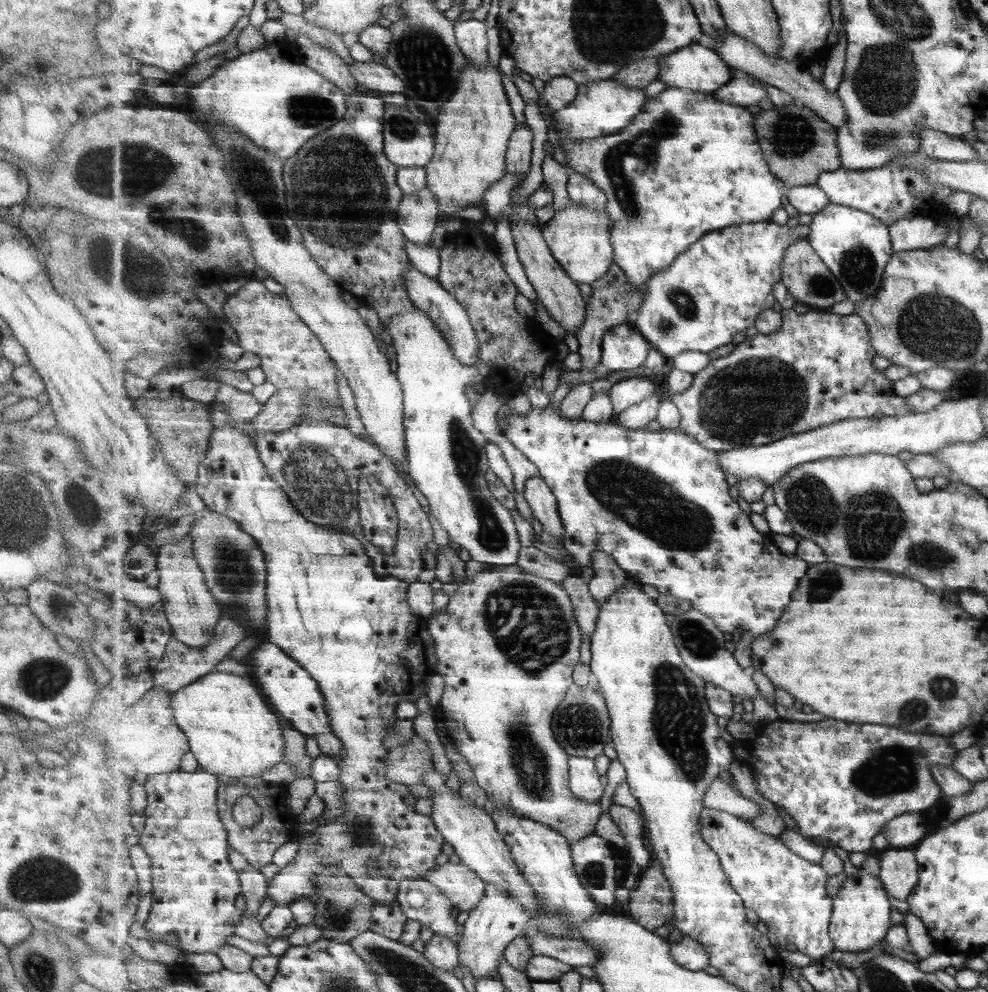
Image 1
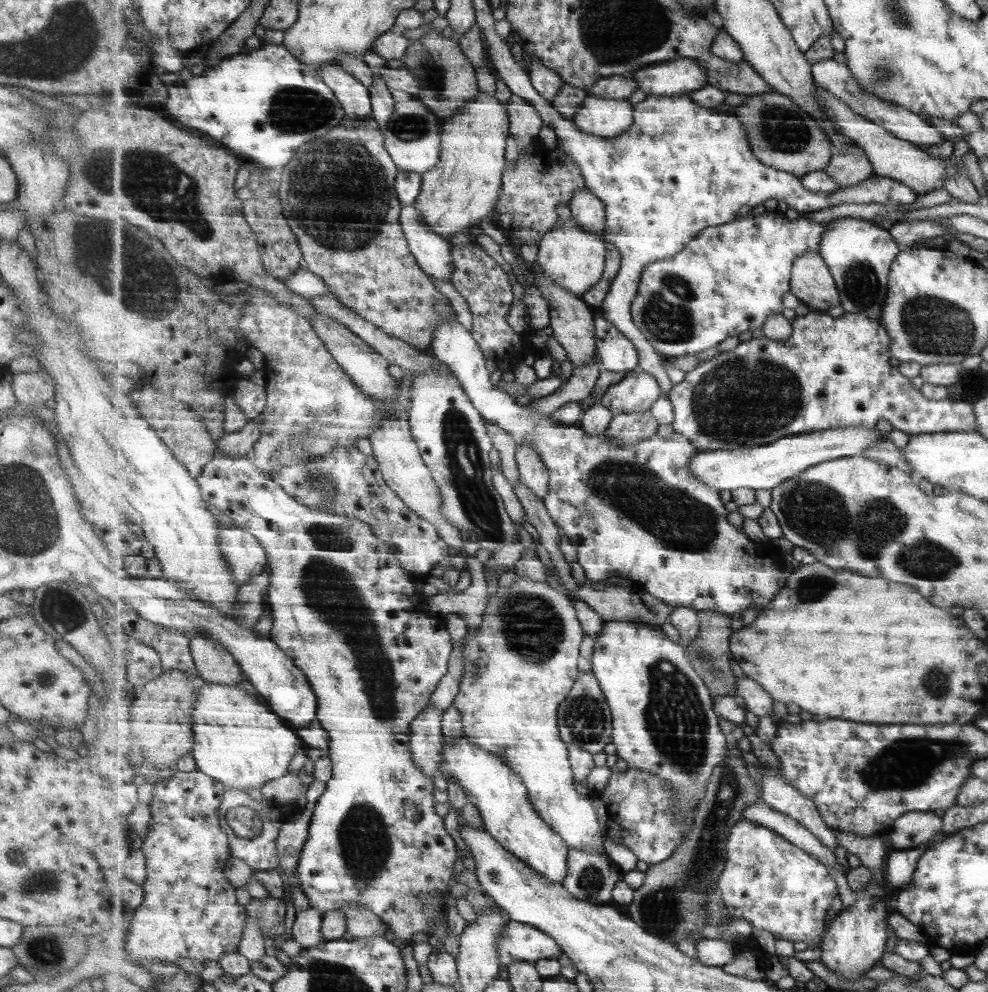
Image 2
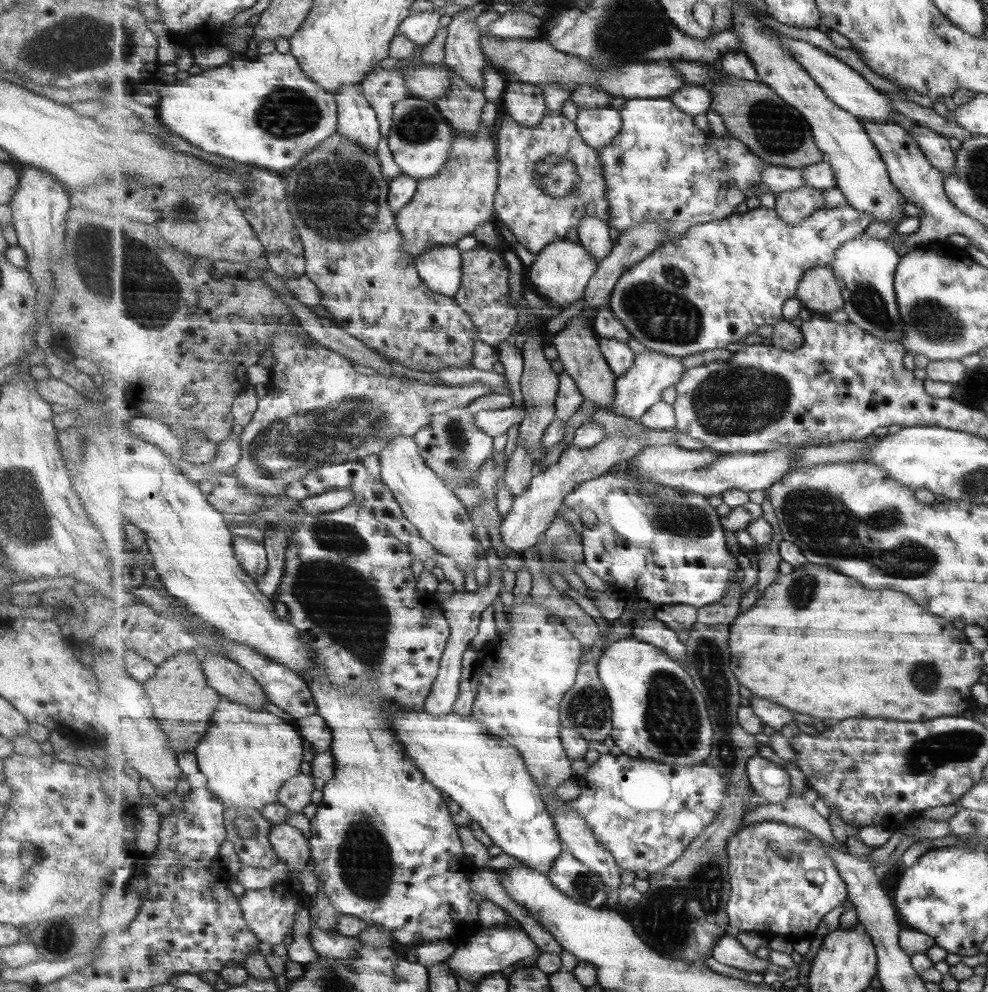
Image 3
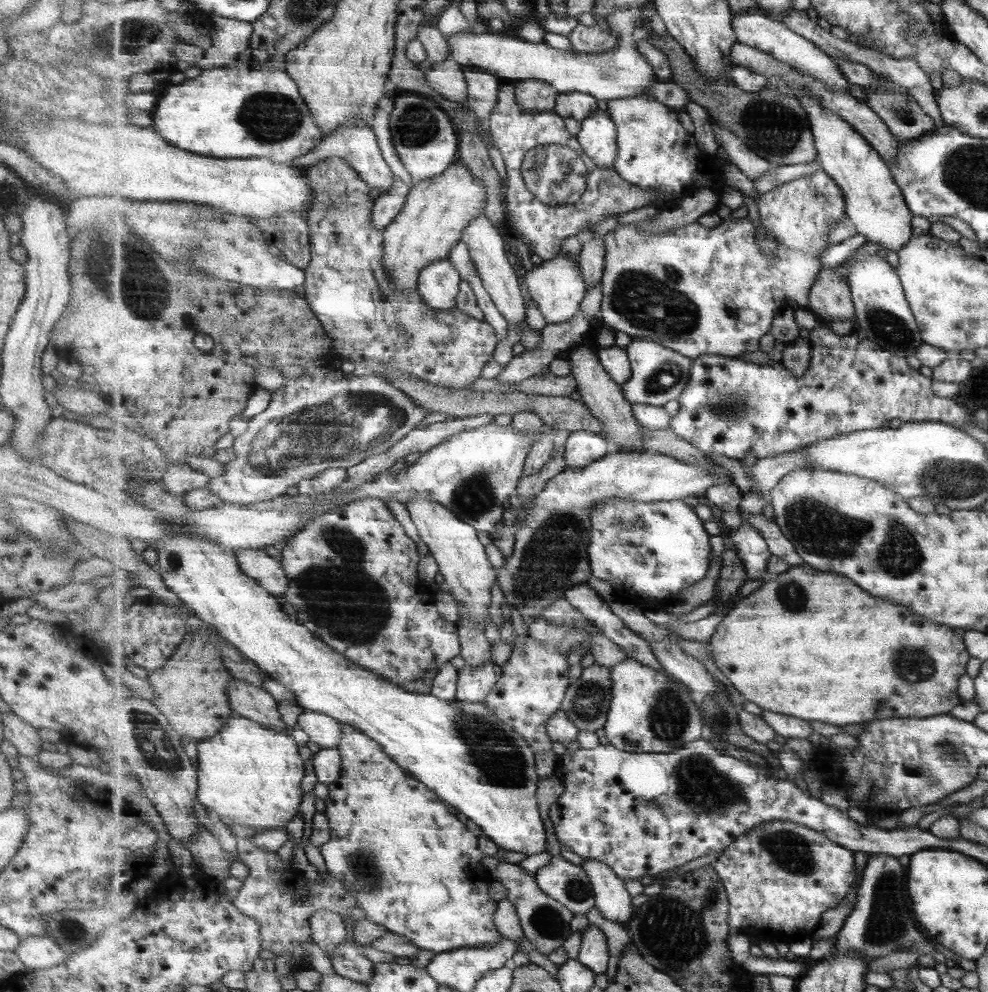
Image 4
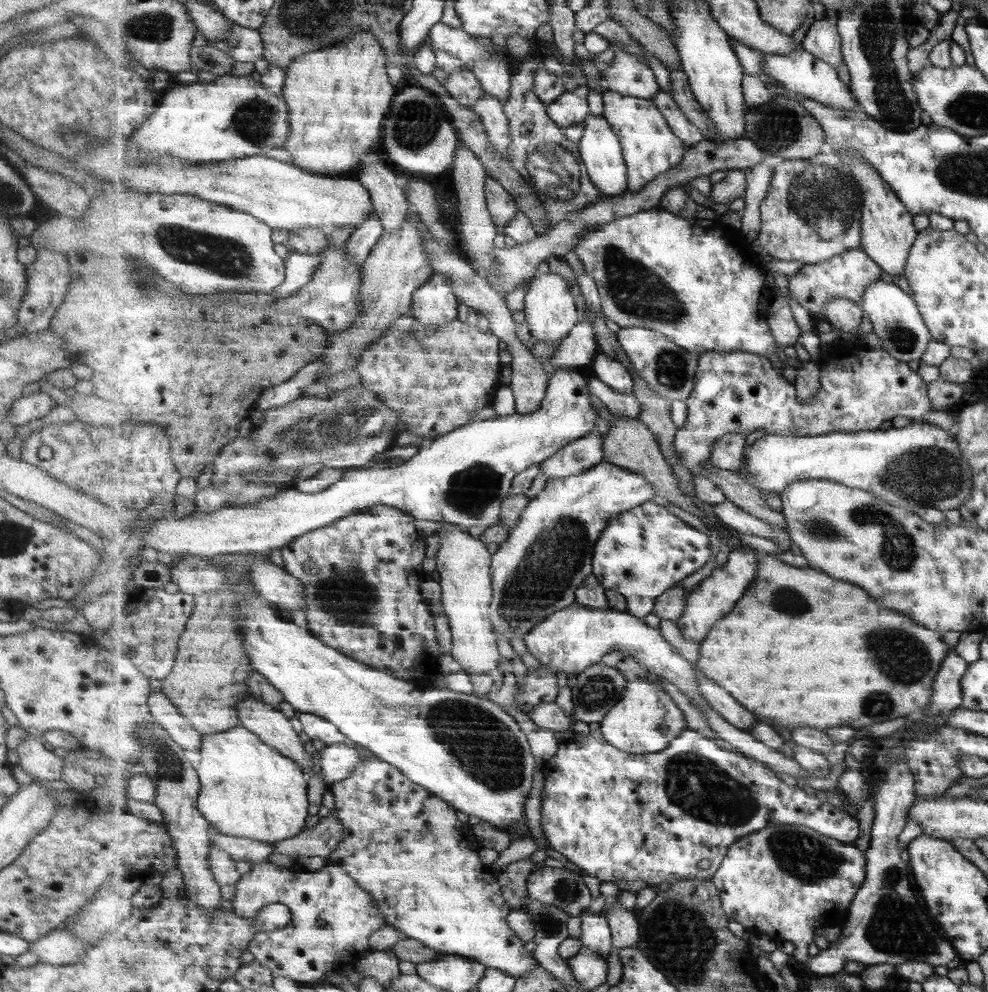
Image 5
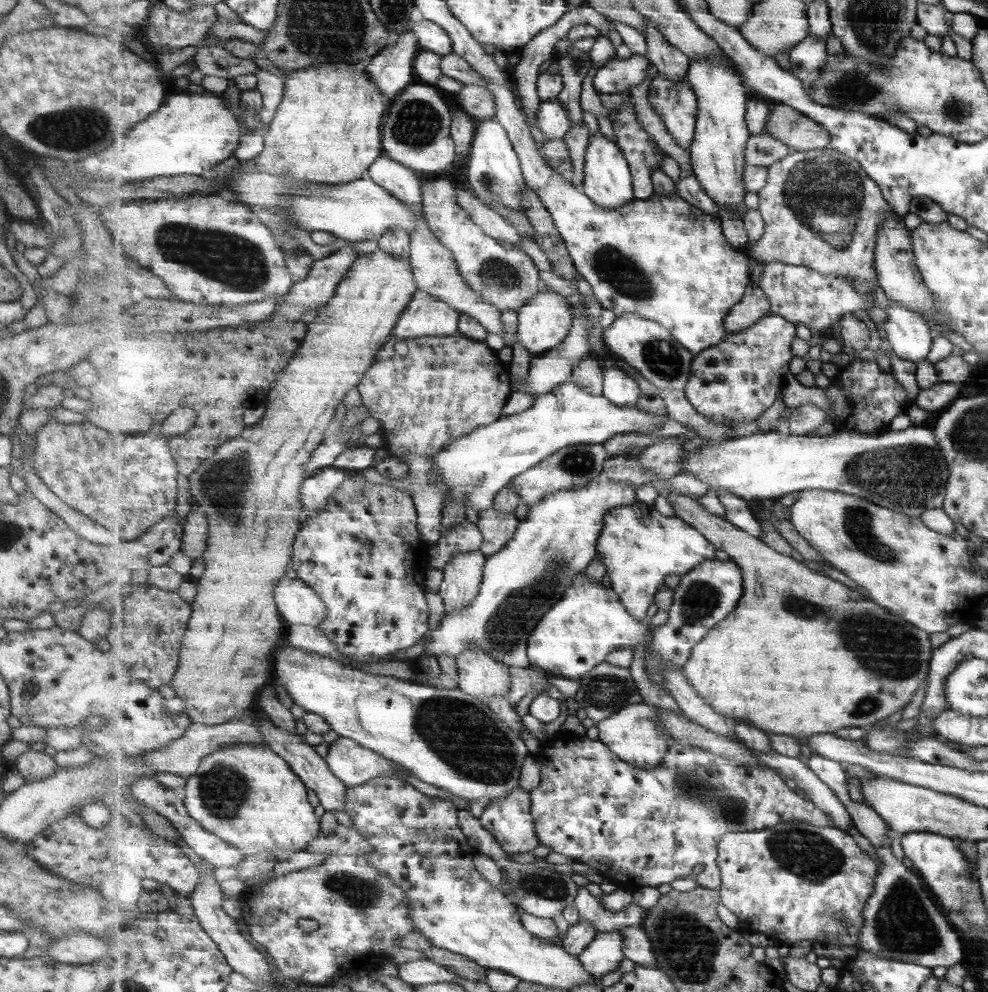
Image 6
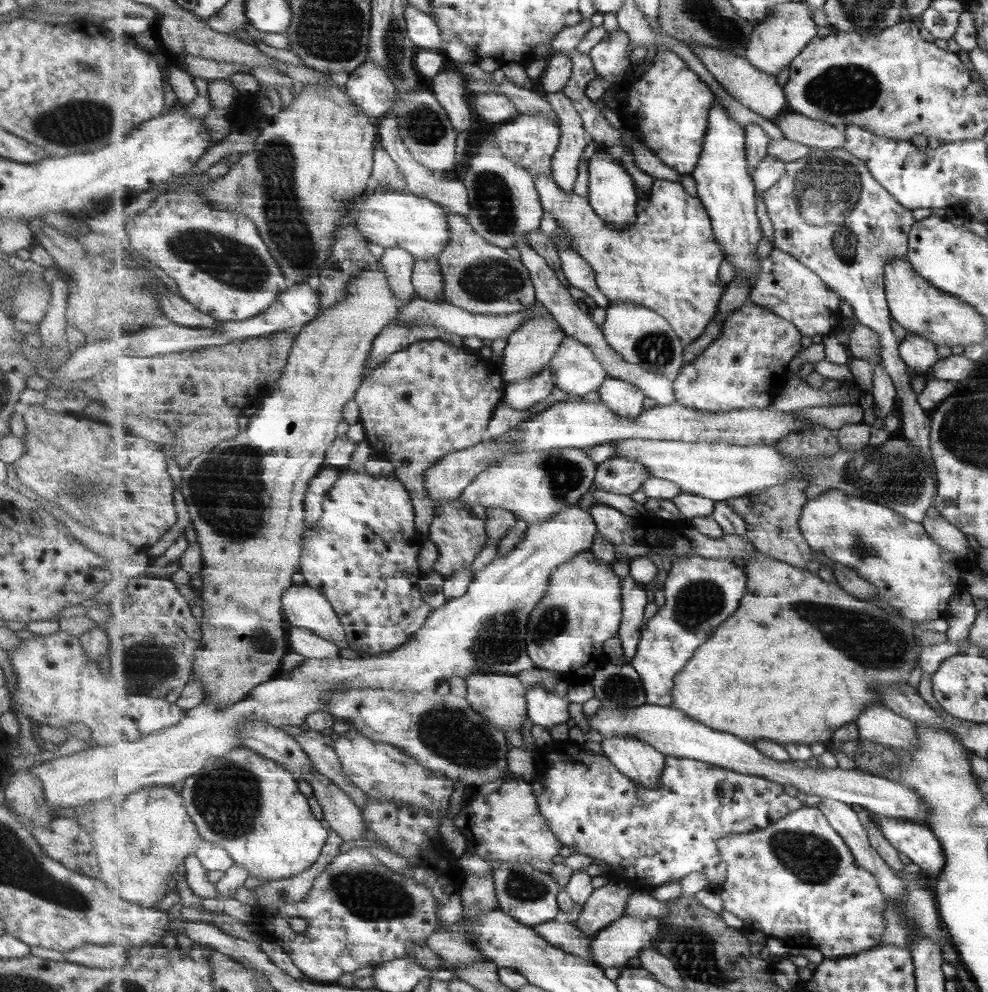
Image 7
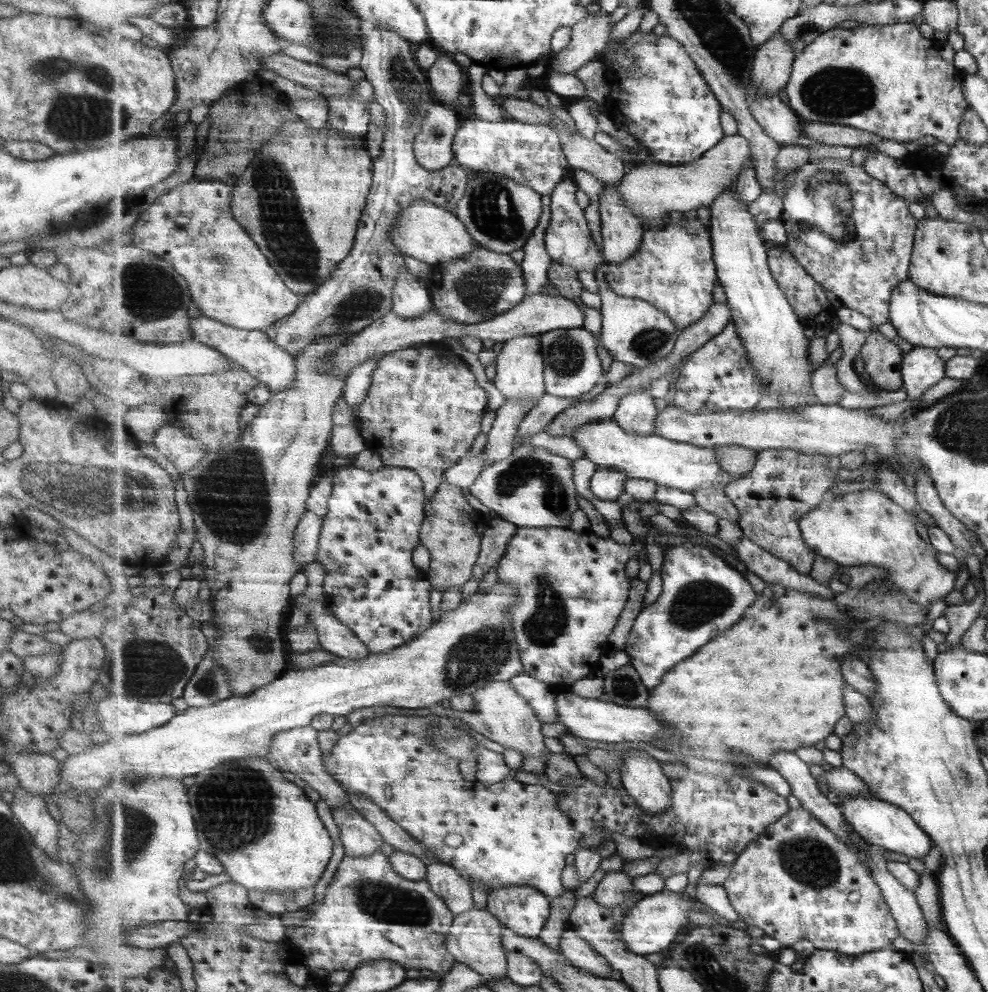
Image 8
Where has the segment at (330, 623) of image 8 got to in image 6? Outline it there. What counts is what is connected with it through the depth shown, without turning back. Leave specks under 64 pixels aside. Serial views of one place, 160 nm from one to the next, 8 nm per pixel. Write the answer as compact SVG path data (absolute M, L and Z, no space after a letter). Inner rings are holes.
M282 578L276 586L280 614L292 626L319 627L328 617L328 606L313 587L299 578Z

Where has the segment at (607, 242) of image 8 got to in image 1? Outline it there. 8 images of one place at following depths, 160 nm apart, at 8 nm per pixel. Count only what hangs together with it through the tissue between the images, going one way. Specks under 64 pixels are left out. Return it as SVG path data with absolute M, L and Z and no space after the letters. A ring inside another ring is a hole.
M614 79L582 84L580 85L577 98L567 108L554 111L556 121L558 122L557 136L559 136L559 140L567 137L570 139L596 139L603 135L620 133L632 124L638 114L643 112L645 103L648 100L649 97L645 96L643 88L631 88L626 84L620 84L620 82Z

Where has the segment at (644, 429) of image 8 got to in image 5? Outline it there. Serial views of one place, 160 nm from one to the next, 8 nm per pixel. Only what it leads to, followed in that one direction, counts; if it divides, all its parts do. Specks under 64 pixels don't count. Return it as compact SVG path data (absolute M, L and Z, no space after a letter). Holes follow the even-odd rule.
M599 352L591 366L595 376L606 382L615 392L621 394L634 392L633 375L618 360L607 356L604 352Z

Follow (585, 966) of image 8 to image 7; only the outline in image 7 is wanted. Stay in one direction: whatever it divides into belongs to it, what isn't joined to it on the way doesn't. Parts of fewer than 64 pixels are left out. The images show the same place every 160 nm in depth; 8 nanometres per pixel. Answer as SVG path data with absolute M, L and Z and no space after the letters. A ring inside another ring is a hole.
M561 919L547 921L545 925L540 925L534 929L537 934L547 939L553 946L574 954L581 958L588 958L595 964L592 957L592 941L579 932L579 928L574 923L567 923Z

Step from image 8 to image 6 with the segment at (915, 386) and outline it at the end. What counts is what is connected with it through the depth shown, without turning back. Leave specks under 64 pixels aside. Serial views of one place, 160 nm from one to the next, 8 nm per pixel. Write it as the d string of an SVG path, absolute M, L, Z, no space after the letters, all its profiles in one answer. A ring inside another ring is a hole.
M888 299L887 322L884 323L888 339L897 356L911 362L925 361L932 346L931 332L925 321L911 309Z

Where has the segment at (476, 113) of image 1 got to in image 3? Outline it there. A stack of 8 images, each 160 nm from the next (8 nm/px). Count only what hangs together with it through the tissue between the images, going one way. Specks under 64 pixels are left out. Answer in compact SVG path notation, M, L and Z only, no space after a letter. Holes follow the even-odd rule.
M480 128L476 136L460 134L452 144L452 154L444 170L437 177L418 180L418 190L411 203L396 216L397 227L403 235L403 249L416 257L431 249L456 246L465 236L475 234L484 222L495 219L495 202L500 182L500 163L496 128Z

